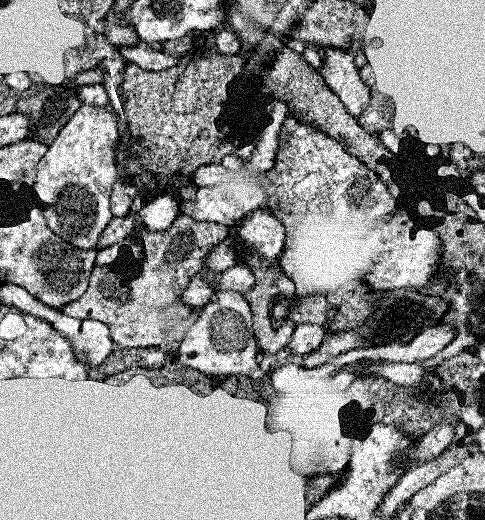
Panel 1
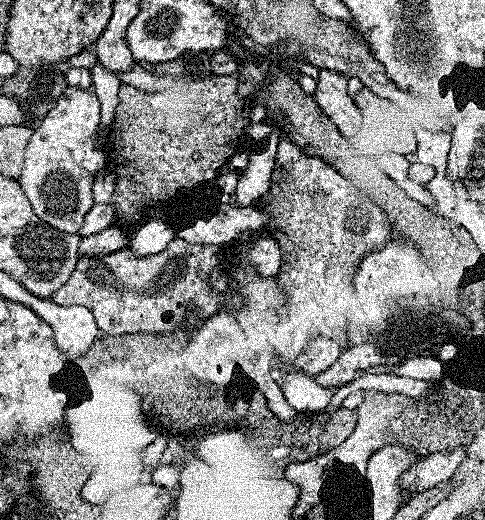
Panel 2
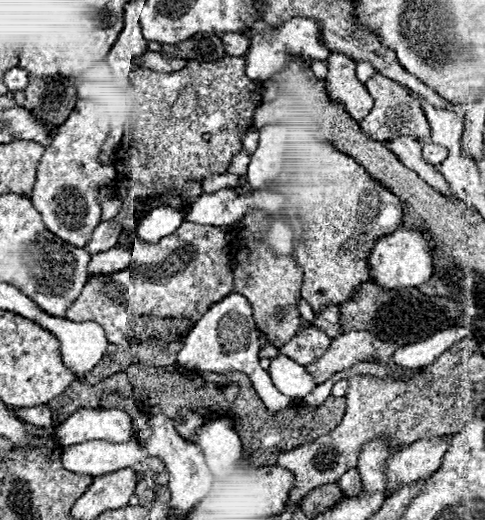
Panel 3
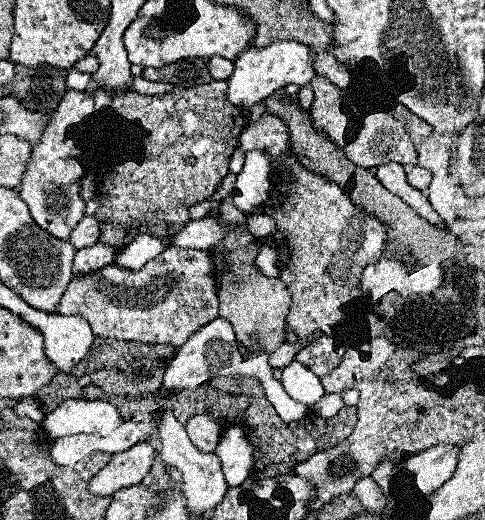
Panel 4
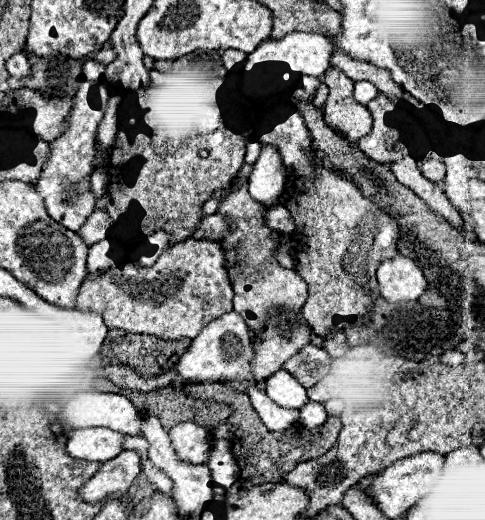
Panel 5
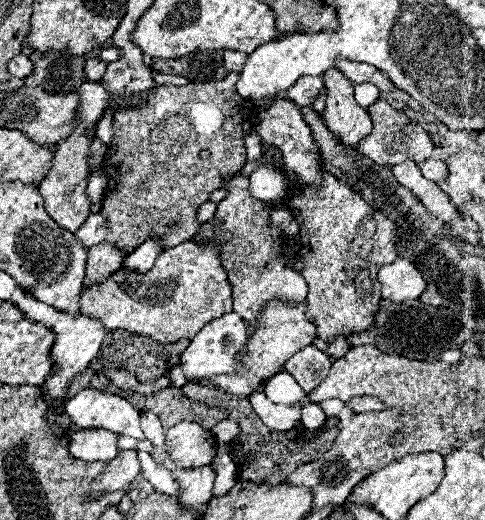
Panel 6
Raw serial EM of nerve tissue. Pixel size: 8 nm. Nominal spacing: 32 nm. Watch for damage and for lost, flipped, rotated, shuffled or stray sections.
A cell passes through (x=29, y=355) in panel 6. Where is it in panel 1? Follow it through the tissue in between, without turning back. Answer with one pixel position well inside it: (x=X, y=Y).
(x=27, y=357)

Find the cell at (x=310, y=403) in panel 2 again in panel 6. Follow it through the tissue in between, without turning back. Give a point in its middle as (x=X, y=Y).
(x=283, y=390)

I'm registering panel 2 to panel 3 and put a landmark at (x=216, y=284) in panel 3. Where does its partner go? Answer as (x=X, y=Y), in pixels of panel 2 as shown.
(x=204, y=303)

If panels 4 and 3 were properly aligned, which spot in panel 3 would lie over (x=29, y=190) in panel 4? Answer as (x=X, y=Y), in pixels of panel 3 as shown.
(x=42, y=198)

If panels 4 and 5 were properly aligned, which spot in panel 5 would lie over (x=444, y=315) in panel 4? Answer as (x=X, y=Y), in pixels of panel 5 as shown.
(x=430, y=323)

